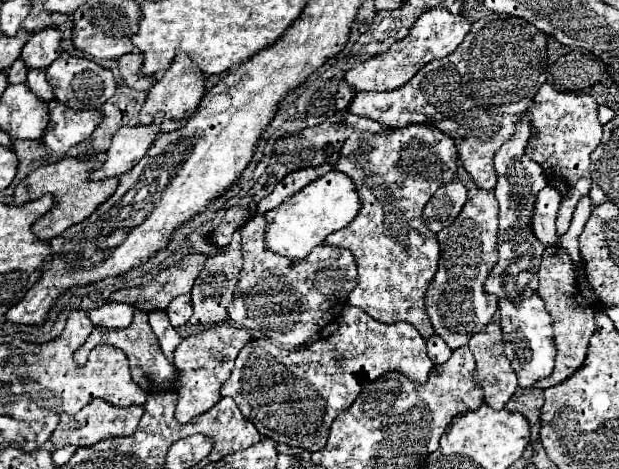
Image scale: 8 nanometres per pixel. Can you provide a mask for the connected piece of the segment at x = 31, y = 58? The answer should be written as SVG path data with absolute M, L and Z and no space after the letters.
M46 28L40 32L30 34L30 40L22 48L20 60L26 64L26 68L46 70L56 58L60 58L60 32L56 28Z

